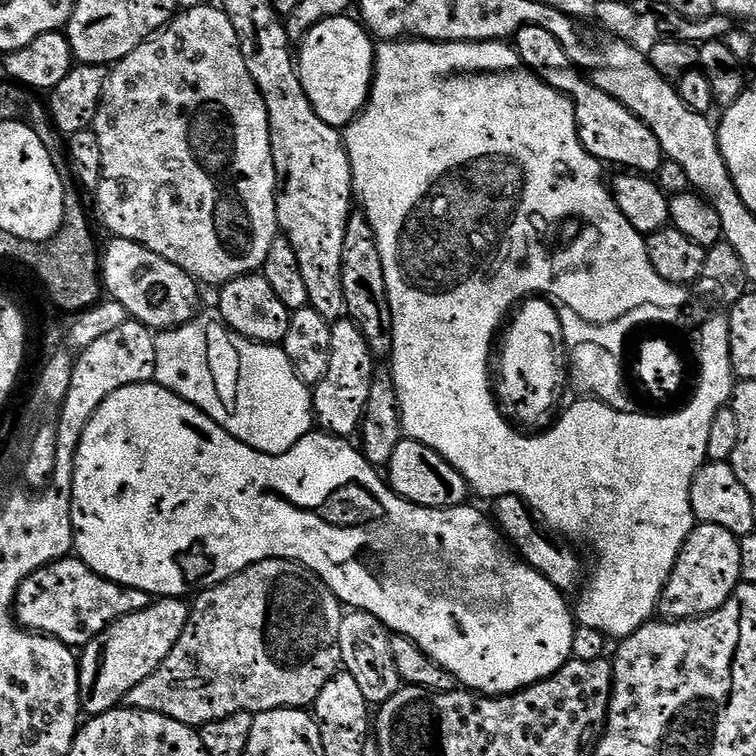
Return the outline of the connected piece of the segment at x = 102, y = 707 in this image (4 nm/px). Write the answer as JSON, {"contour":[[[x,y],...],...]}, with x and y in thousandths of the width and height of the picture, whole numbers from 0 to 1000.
{"contour":[[[212,791],[196,804],[183,807],[161,817],[143,832],[136,843],[138,864],[132,868],[132,885],[122,915],[114,921],[114,942],[118,948],[134,947],[147,937],[160,935],[175,913],[193,897],[198,897],[233,861],[233,853],[243,845],[251,831],[249,804],[242,792]]]}

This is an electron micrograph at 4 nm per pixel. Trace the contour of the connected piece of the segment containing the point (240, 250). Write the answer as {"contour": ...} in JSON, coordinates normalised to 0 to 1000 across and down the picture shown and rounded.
{"contour":[[[276,8],[239,15],[210,46],[183,61],[183,66],[173,69],[164,79],[157,79],[147,91],[138,131],[134,132],[132,146],[127,149],[124,172],[135,188],[138,200],[139,238],[132,242],[130,250],[132,280],[138,284],[138,296],[148,306],[149,313],[183,320],[204,331],[204,336],[220,341],[220,347],[230,347],[230,352],[246,357],[270,378],[295,378],[310,368],[331,365],[348,356],[351,347],[357,341],[360,327],[373,307],[368,269],[373,238],[368,231],[368,202],[360,188],[360,163],[354,155],[349,126],[325,85],[310,29],[295,11]]]}

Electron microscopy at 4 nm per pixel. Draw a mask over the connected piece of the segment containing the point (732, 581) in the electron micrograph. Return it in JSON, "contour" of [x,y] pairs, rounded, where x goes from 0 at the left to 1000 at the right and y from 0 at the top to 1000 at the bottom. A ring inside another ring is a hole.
{"contour":[[[922,692],[909,718],[905,720],[903,729],[899,730],[894,753],[889,755],[889,766],[878,779],[876,810],[884,813],[880,816],[890,821],[918,820],[922,815],[938,815],[939,811],[948,810],[956,799],[968,792],[970,783],[981,771],[981,735],[980,716],[966,701],[943,693]]]}

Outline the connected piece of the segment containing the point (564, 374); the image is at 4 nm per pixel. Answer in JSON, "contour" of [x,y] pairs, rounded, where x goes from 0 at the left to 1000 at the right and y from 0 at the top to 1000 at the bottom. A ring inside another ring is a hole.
{"contour":[[[720,394],[694,396],[676,419],[664,444],[667,462],[659,466],[660,533],[679,557],[698,569],[731,565],[738,550],[735,538],[746,524],[746,507],[754,503],[754,466],[749,455],[746,460],[746,429],[734,406]]]}

